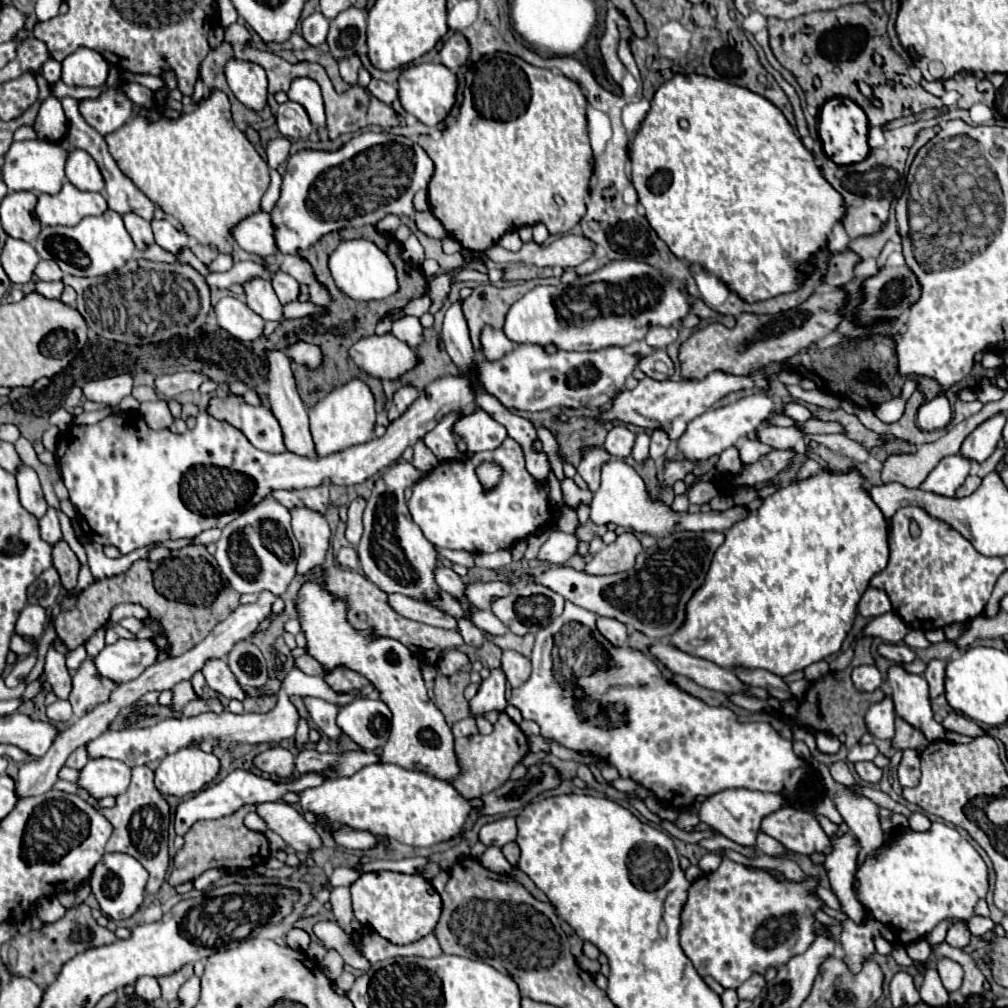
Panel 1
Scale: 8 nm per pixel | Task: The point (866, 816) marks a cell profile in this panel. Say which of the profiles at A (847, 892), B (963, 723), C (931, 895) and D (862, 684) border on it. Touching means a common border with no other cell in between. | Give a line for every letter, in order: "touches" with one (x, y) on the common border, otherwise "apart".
A: touches (859, 842)
B: apart
C: touches (871, 850)
D: apart

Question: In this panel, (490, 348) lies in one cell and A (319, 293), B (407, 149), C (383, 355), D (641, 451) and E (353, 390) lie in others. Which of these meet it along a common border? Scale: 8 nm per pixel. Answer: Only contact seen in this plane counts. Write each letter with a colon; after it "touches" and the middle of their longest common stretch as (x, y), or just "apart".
A: apart
B: apart
C: apart
D: apart
E: apart

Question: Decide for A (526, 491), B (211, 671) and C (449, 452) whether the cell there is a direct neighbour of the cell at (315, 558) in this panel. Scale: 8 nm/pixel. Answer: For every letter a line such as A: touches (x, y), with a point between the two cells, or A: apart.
A: apart
B: apart
C: apart

